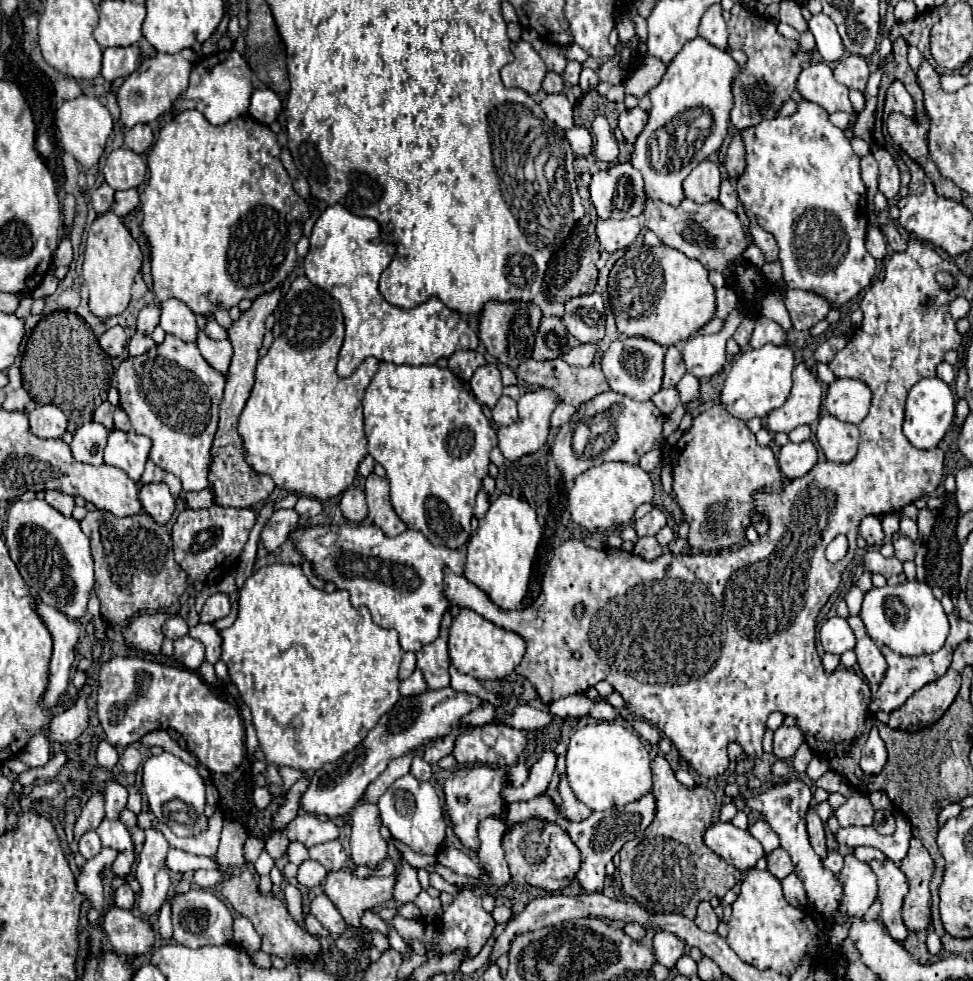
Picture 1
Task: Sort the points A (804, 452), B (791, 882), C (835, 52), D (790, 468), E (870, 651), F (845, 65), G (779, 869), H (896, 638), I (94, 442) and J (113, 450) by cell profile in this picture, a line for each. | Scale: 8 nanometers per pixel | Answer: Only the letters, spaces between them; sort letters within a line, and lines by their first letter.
A D
B
C
E
F
G
H
I
J

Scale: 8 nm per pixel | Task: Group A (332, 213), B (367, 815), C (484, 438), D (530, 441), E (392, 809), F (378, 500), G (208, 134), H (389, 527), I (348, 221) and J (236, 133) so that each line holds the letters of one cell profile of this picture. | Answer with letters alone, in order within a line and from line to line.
A I
B
C
D
E
F H
G J

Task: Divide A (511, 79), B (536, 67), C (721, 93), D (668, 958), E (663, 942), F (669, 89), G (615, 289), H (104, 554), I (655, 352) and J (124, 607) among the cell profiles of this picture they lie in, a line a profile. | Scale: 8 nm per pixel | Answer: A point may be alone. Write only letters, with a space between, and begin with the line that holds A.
A B
C F
D E
G
H J
I

